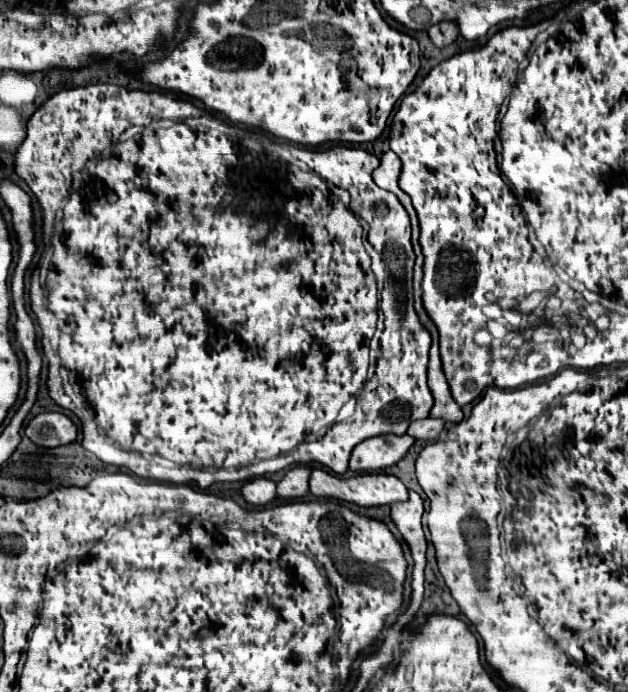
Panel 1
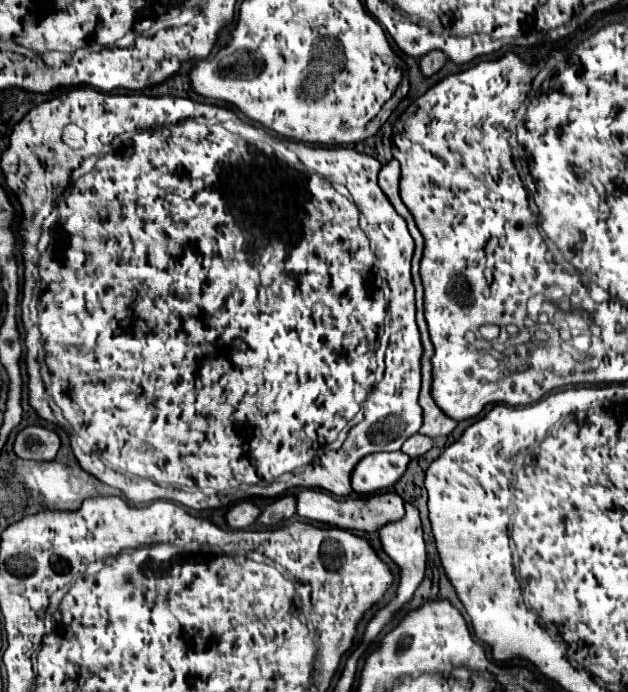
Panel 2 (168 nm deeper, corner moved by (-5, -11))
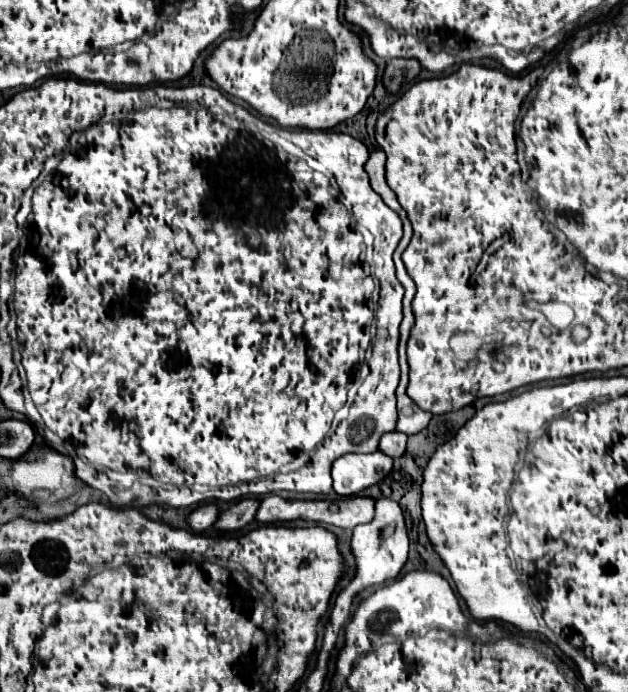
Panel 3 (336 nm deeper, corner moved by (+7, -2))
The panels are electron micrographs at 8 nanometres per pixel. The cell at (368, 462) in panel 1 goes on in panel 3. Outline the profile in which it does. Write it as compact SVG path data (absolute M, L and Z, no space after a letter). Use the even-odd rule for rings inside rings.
M380 450L370 454L344 454L332 466L334 490L340 496L354 496L378 484L392 470L392 458Z

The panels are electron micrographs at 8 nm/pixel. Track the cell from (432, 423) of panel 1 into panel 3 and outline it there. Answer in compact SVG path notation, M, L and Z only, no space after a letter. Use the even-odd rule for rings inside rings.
M386 432L386 434L382 436L378 448L380 448L384 454L388 454L388 456L398 458L398 456L402 456L404 450L406 450L406 440L408 440L408 436L402 434L402 432Z

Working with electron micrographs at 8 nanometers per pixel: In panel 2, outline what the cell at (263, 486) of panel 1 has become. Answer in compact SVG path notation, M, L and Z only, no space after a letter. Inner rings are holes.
M244 499L244 501L238 501L234 505L230 505L230 509L226 511L224 519L226 519L226 525L228 529L248 529L250 525L254 525L254 521L260 517L260 507L256 503L252 503L250 499Z

